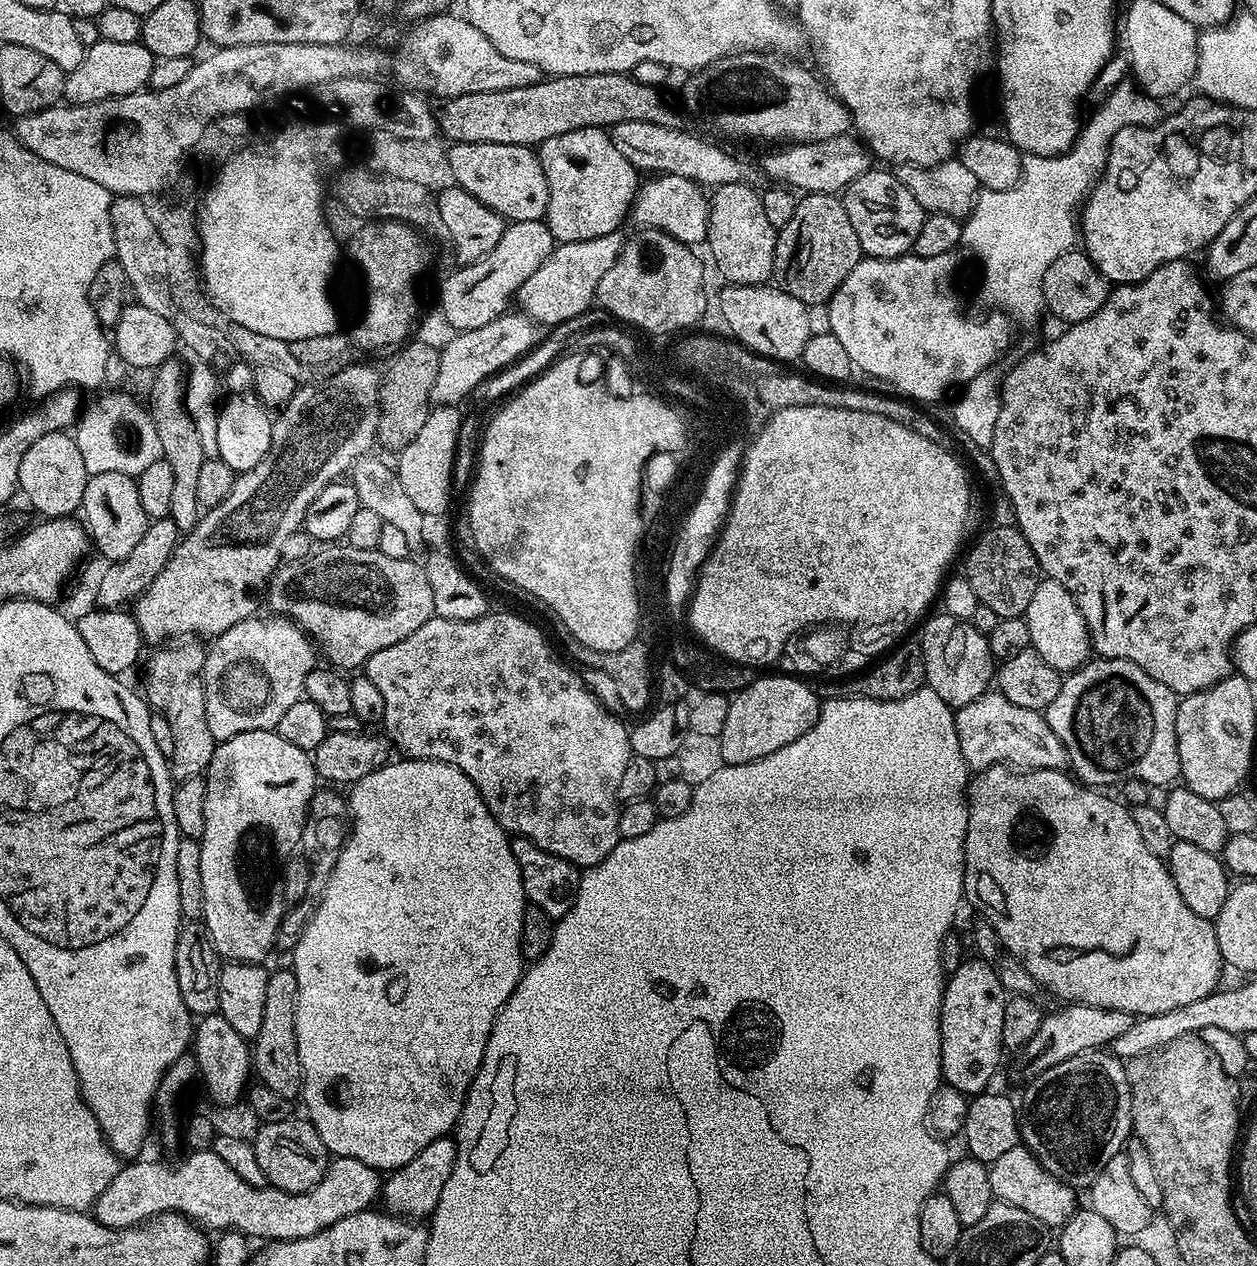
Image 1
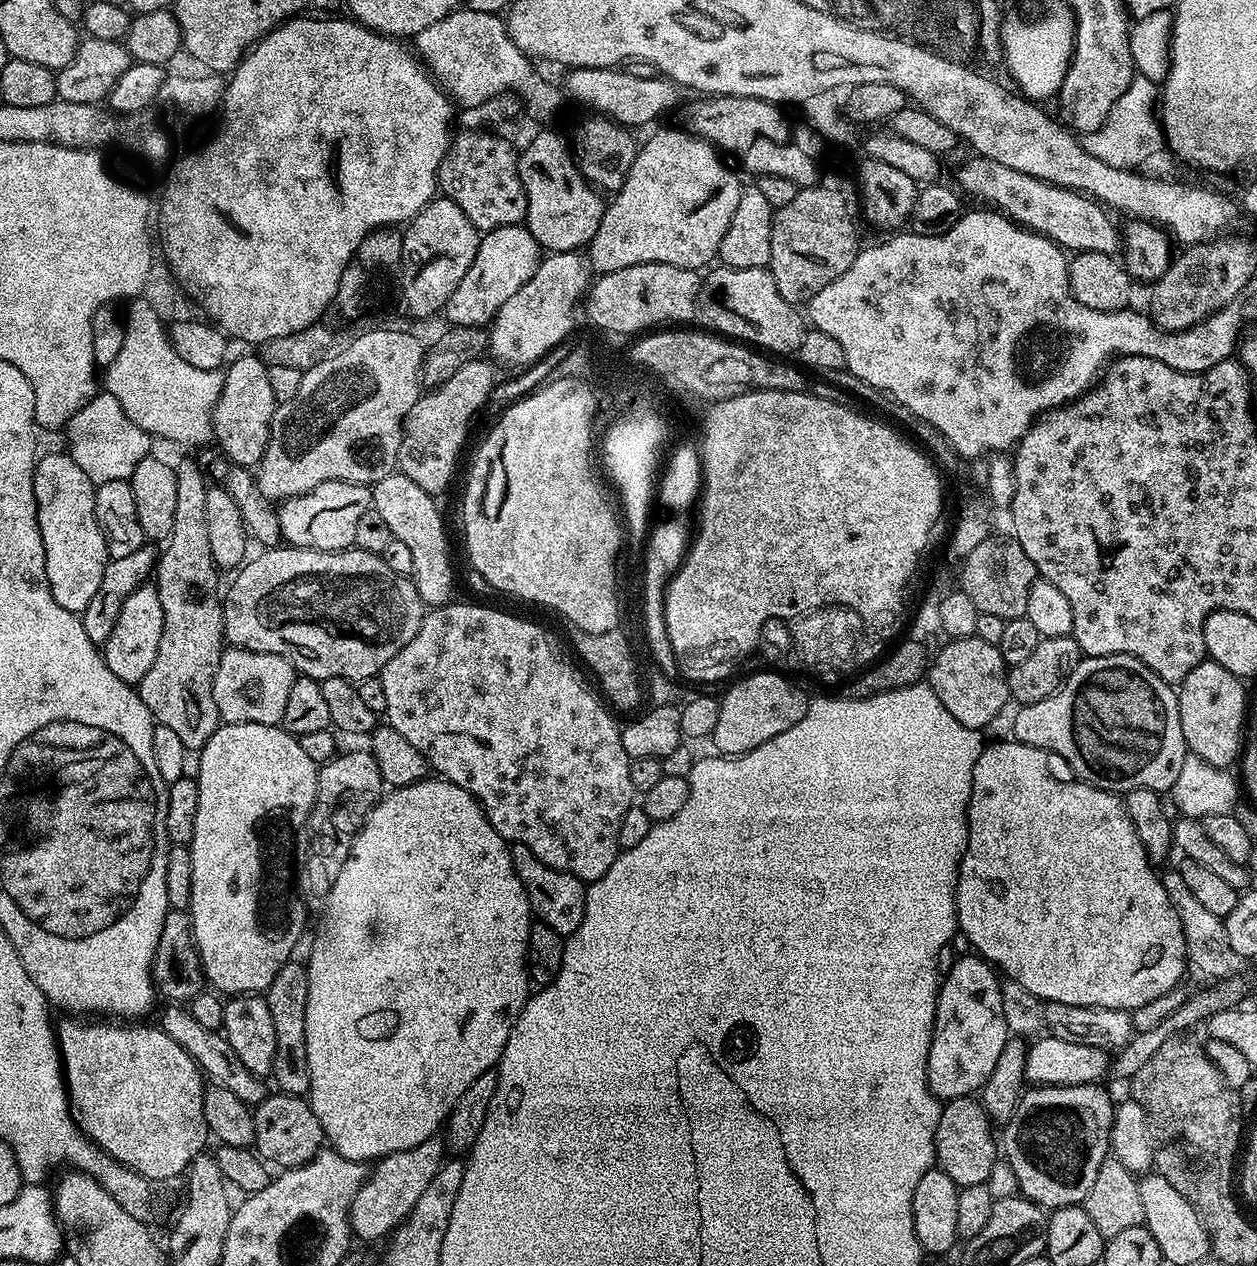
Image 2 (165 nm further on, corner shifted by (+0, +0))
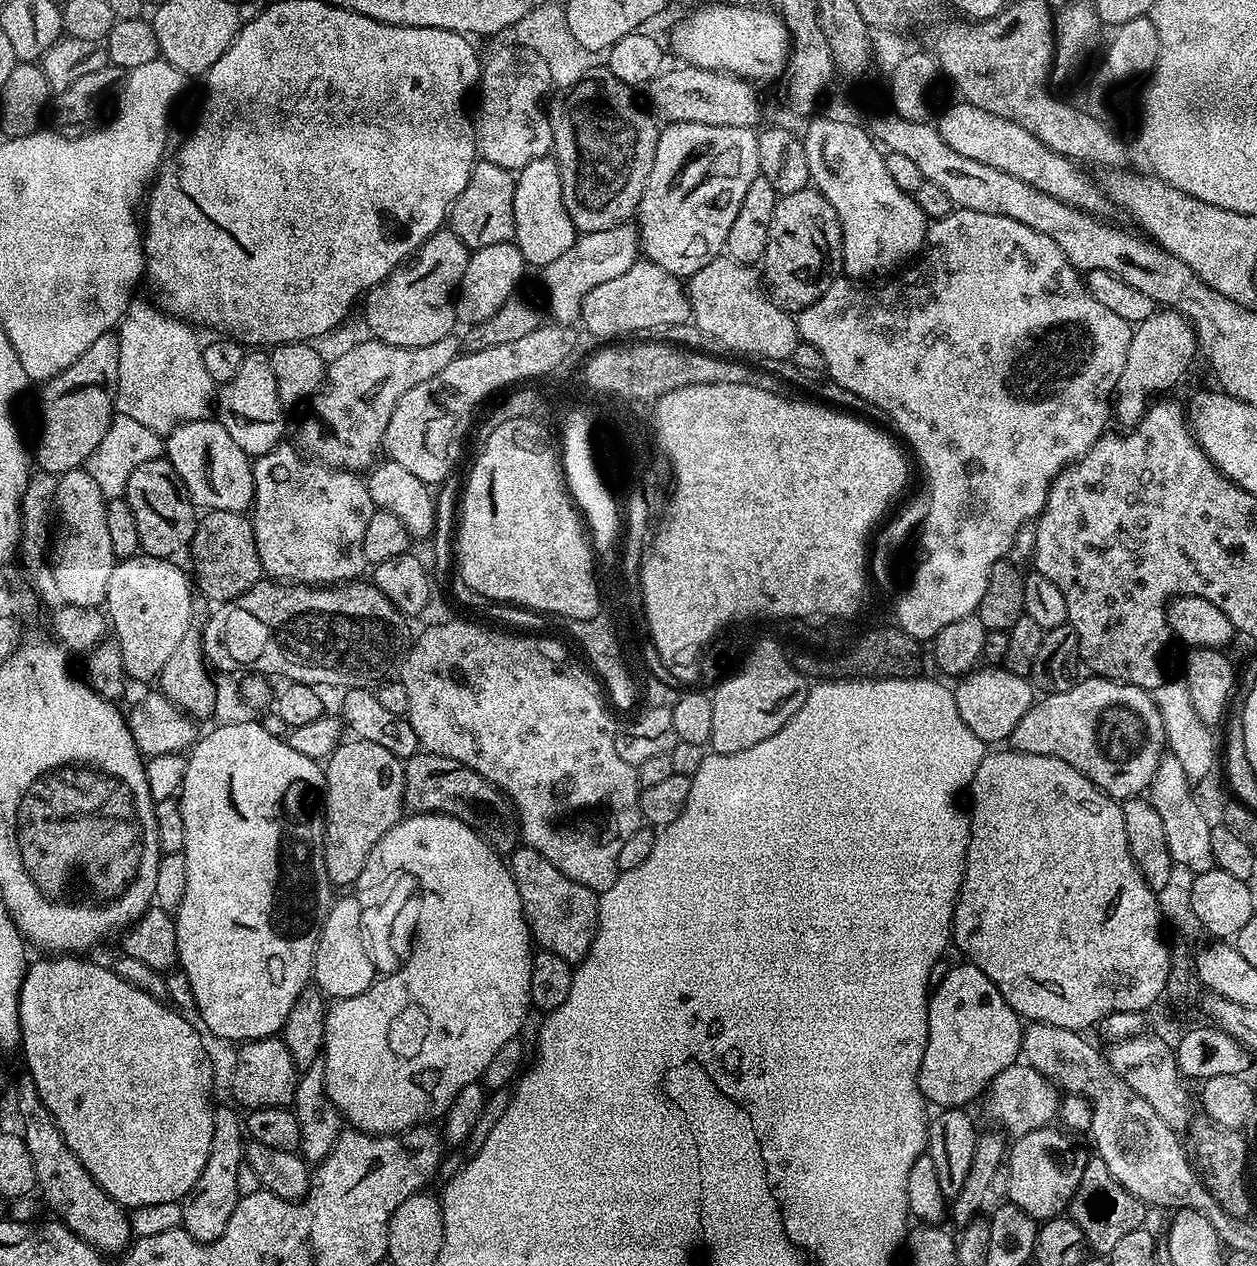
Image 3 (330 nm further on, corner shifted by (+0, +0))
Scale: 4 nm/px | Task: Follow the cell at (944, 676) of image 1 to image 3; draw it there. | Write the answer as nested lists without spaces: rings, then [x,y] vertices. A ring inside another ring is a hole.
[[[980,666],[968,673],[955,685],[956,705],[962,714],[962,720],[985,745],[996,746],[1007,741],[1008,736],[1022,722],[1022,716],[1034,702],[1032,688],[1025,677],[1009,672],[1004,666]]]

